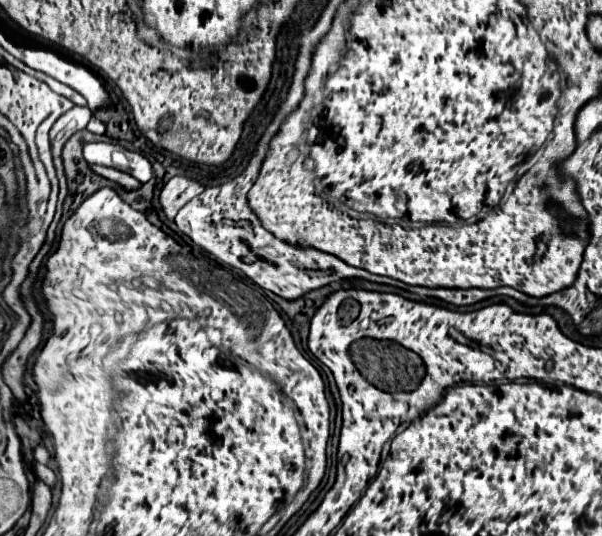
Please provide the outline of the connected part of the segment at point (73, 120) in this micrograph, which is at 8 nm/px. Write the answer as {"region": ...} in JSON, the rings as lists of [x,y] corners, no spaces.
{"region":[[[73,107],[73,109],[69,109],[67,113],[63,113],[63,115],[55,121],[55,125],[53,125],[53,129],[51,129],[53,163],[55,163],[57,177],[59,177],[61,185],[67,183],[67,181],[65,181],[65,173],[63,173],[61,149],[63,149],[63,145],[67,143],[67,139],[69,139],[73,133],[77,133],[77,131],[81,131],[81,129],[87,127],[89,119],[91,119],[91,109],[89,109],[89,107]]]}

